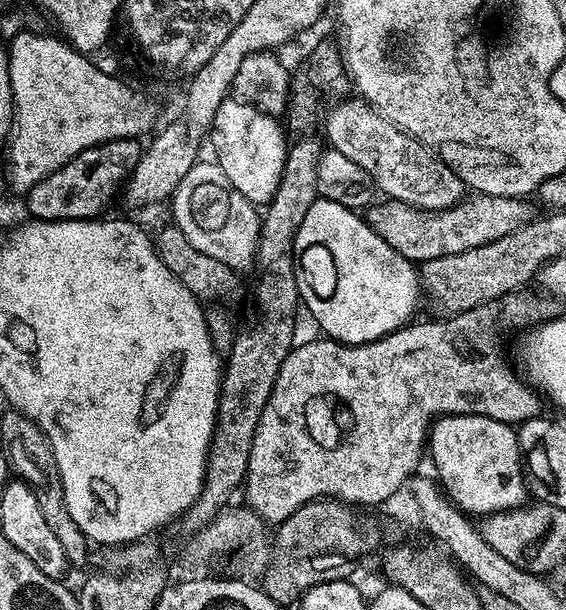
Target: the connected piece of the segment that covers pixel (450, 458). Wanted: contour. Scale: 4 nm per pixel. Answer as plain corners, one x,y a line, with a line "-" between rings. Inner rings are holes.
469,416
463,421
464,424
460,428
460,432
452,432
453,421
448,418
441,419
439,422
433,423
430,428
430,460
436,463
436,472
440,475
440,480
438,479
438,484
441,489
446,493
448,500
455,505
459,511
467,514
469,517
475,518
475,516
488,516
484,518
492,518
497,514
508,514
516,508
524,499
529,499
530,493
526,483
526,473
524,470
524,465
522,463
522,449
520,447
520,438
517,429
510,424
503,424
497,420
485,420
483,416

